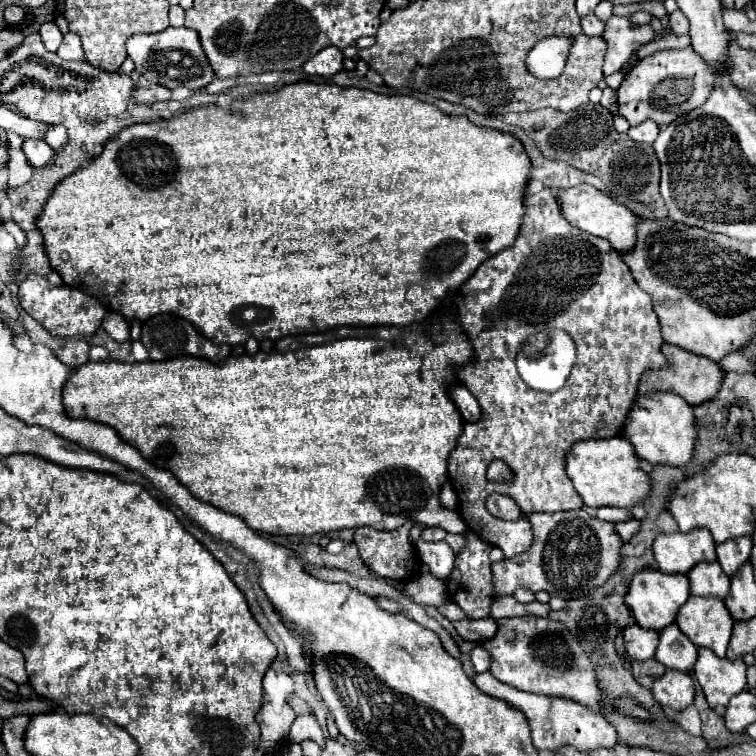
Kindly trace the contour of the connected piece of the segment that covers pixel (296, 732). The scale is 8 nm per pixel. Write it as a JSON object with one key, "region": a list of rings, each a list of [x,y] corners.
{"region":[[[314,714],[308,716],[298,716],[292,724],[292,730],[289,732],[289,742],[300,744],[306,739],[311,739],[316,742],[322,749],[325,747],[324,732],[316,720]]]}

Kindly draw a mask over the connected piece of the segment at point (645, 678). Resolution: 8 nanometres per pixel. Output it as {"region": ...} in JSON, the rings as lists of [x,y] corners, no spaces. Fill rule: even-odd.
{"region":[[[656,658],[644,660],[644,662],[636,662],[636,660],[632,662],[632,674],[634,674],[636,682],[646,688],[650,688],[654,684],[654,680],[660,678],[660,674],[664,674],[664,672],[666,672],[666,668],[660,662],[656,662]]]}

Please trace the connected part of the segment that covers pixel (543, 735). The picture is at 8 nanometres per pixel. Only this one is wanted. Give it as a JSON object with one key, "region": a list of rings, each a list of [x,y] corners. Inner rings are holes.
{"region":[[[490,672],[484,674],[476,674],[474,676],[476,686],[498,700],[508,702],[512,708],[522,710],[526,720],[530,722],[530,732],[532,732],[532,742],[538,750],[550,750],[556,752],[562,746],[574,746],[576,750],[588,752],[588,750],[596,750],[596,748],[608,748],[616,744],[616,730],[614,726],[600,714],[594,712],[574,700],[568,698],[558,698],[558,696],[540,696],[540,694],[532,694],[532,692],[524,692],[524,690],[516,690],[500,680],[496,680]]]}

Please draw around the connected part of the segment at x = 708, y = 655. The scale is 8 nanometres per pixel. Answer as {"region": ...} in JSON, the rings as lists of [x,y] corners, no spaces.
{"region":[[[700,648],[694,664],[696,680],[700,682],[706,700],[712,708],[726,706],[732,696],[746,688],[746,664],[742,658],[716,658],[712,650]]]}

